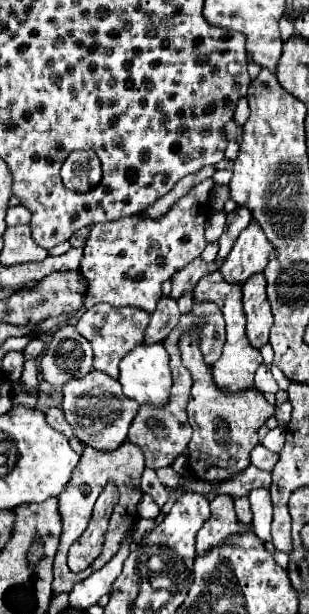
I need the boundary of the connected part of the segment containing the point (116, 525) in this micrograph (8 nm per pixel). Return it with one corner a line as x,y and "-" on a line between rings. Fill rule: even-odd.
125,441
121,445
121,449
115,449
113,453
97,453
95,449
89,449
89,445
85,445
81,461
73,469
73,477
71,477
69,485
65,485
65,489
59,495
59,511
61,511
61,517
63,517
63,533
61,533
61,543
59,543
59,551
55,555
55,565
53,565
53,591
55,593
61,593
61,591
69,593
75,583
83,581
93,571
101,569
119,551
119,543
121,543
123,535
127,533
127,529
137,519
137,503
143,497
143,491
141,491
143,469
145,469
143,453
137,445
133,445
129,441
-
101,479
111,479
115,483
115,487
119,489
119,503
115,505
113,515
109,519
109,529
105,533
105,543
103,543
101,557
97,557
97,561
93,561
93,565
89,565
89,569
85,569
85,573
73,573
67,565
67,551
69,551
71,543
85,531
85,527
91,519
91,509
93,509
97,497
101,495

